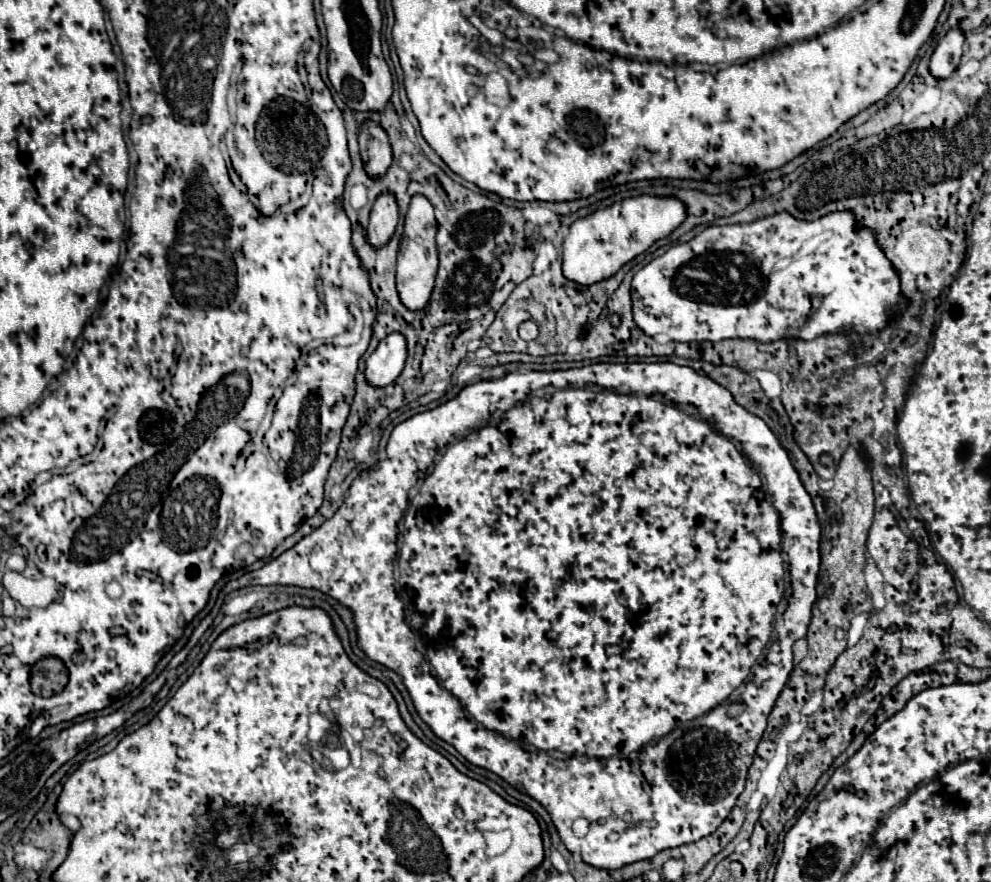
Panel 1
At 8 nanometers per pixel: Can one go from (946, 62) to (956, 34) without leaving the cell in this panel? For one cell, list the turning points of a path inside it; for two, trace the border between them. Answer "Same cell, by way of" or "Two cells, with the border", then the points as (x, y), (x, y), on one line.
Same cell, by way of (942, 58)

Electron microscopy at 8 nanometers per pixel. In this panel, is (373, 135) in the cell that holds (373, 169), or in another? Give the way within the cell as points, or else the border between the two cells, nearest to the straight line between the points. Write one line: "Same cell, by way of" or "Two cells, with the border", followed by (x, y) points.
Same cell, by way of (383, 149)

